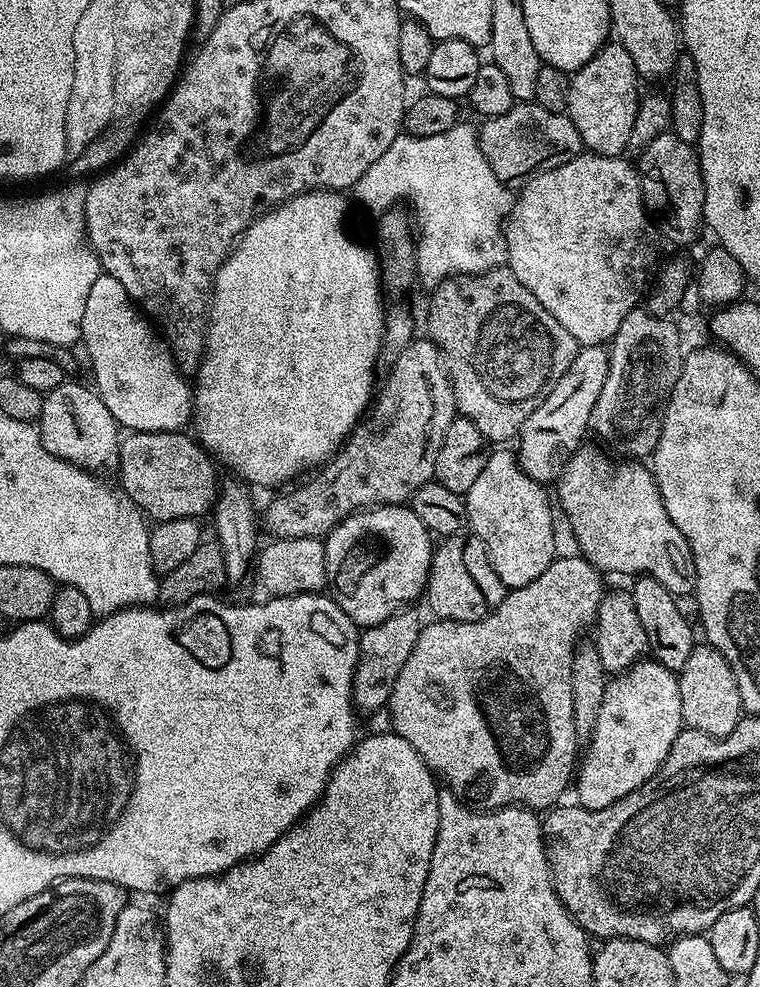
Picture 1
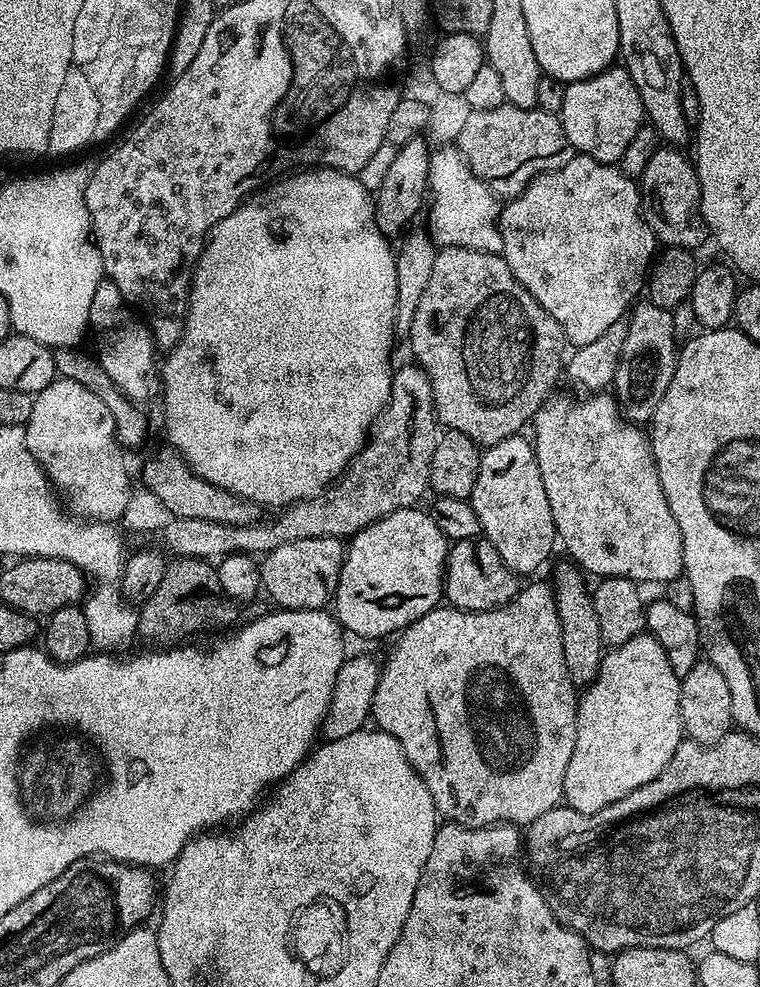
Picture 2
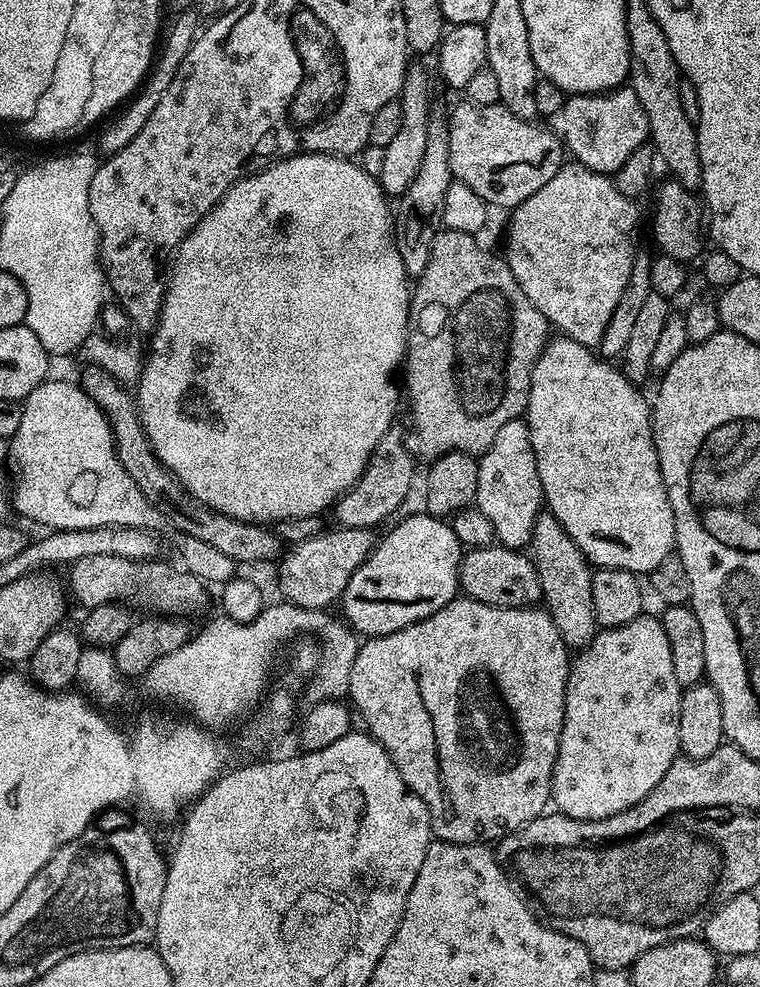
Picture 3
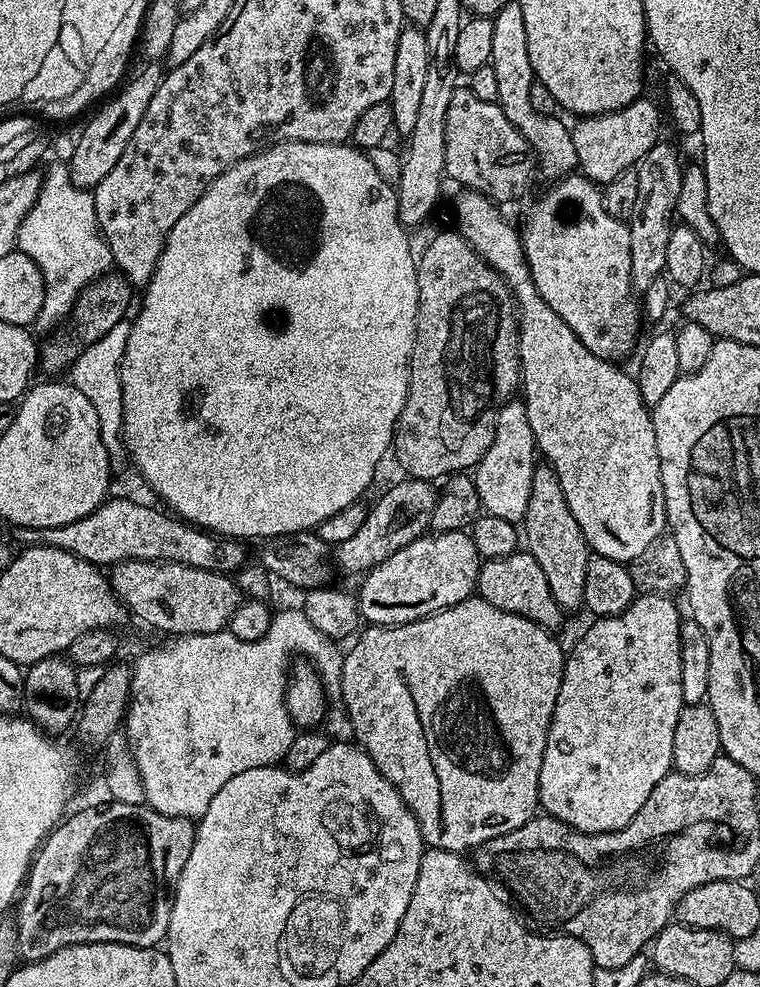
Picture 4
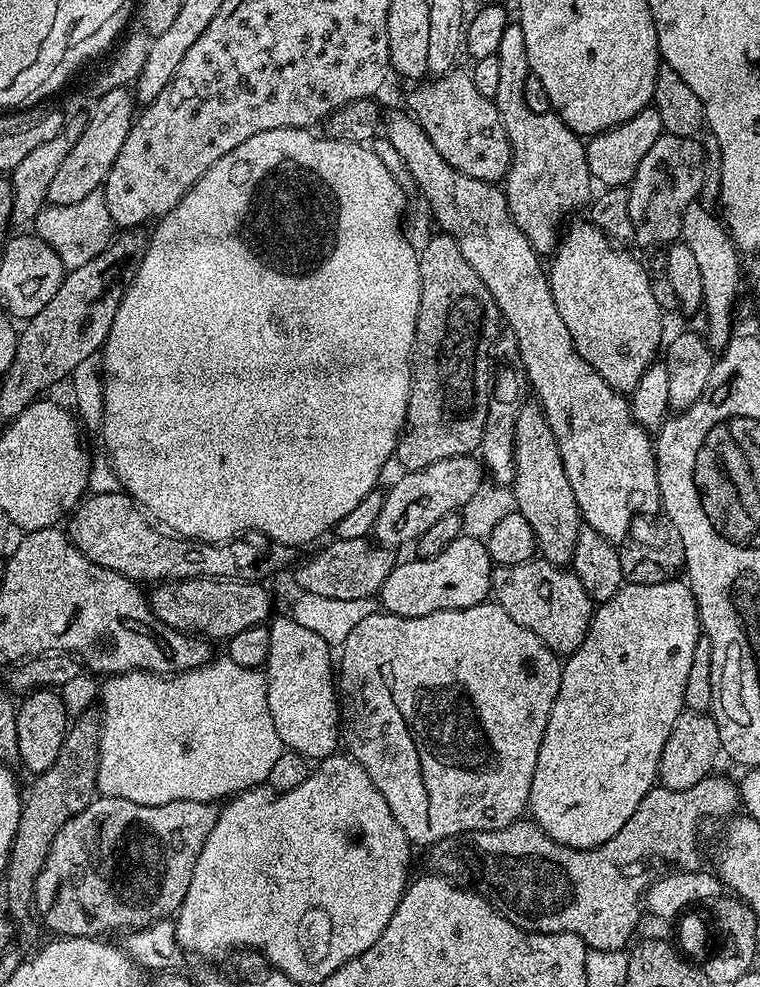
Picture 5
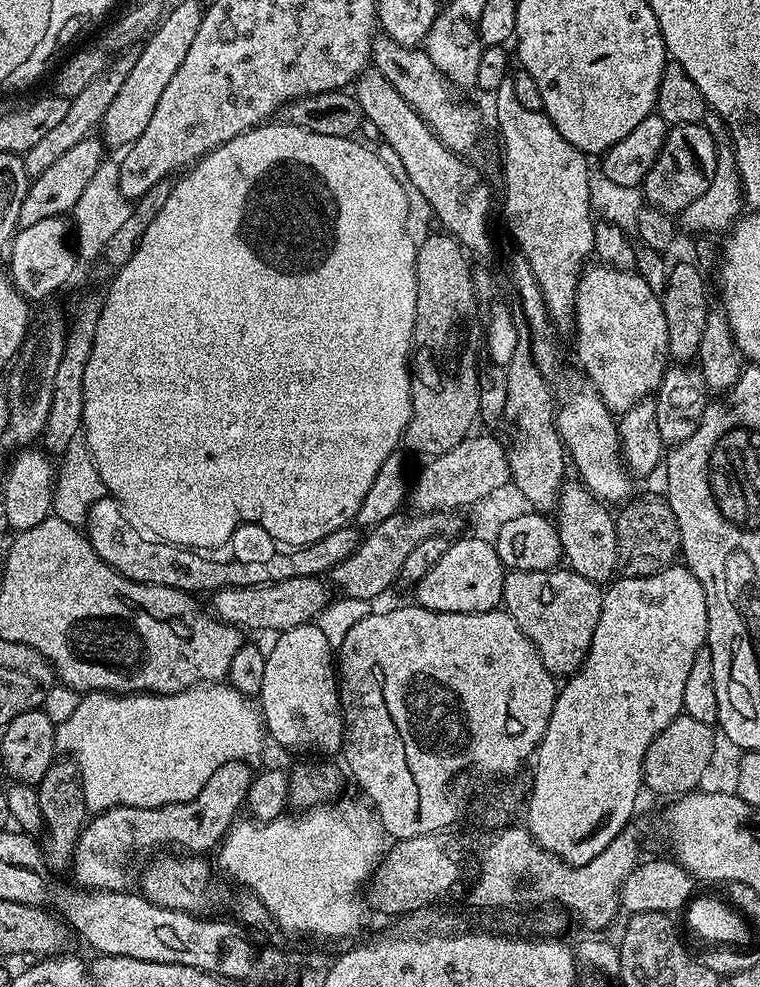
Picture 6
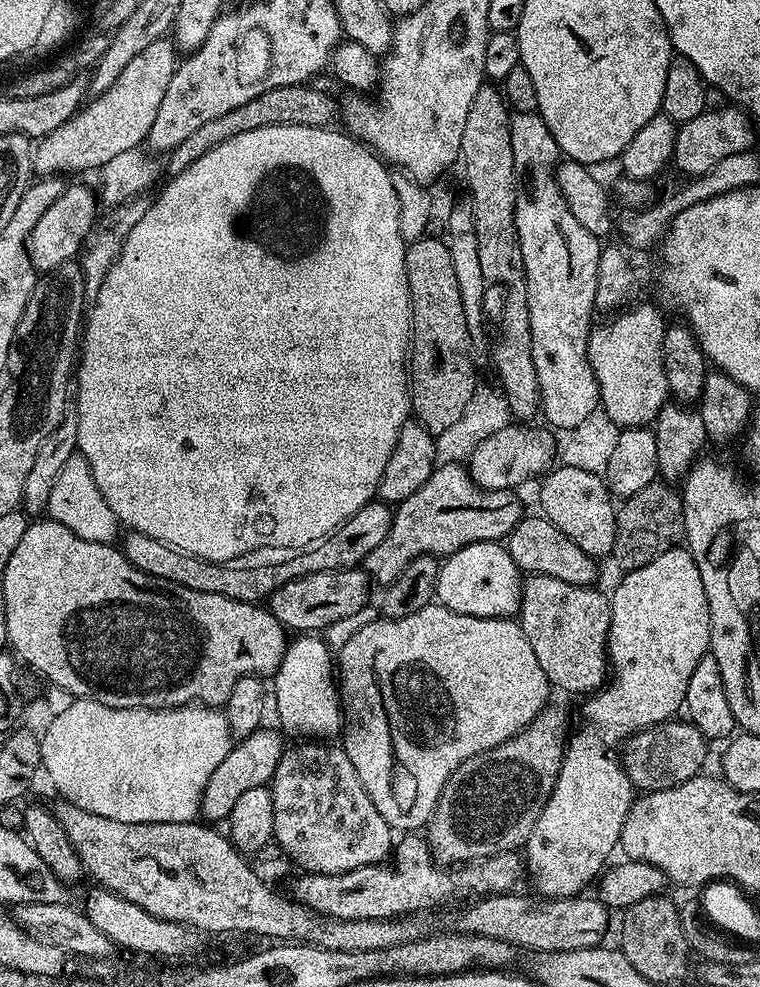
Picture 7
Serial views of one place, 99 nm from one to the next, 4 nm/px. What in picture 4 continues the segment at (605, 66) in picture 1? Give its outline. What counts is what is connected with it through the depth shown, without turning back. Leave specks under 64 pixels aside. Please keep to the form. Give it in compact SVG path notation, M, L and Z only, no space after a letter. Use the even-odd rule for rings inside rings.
M641 98L622 110L577 119L571 130L579 171L598 186L605 186L623 171L635 169L641 158L661 139L662 112L658 104L657 108L654 101Z

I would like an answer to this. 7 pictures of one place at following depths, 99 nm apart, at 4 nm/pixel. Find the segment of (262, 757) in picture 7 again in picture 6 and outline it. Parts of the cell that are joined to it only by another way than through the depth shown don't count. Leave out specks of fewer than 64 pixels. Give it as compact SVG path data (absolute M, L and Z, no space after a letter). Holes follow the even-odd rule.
M243 760L226 762L226 766L210 774L210 782L198 790L193 800L181 804L161 808L120 806L95 813L80 832L76 853L72 855L70 872L76 875L75 883L89 890L123 892L133 887L132 859L135 856L151 857L163 849L160 848L163 844L168 847L165 849L183 850L188 854L204 854L207 848L215 849L245 807L254 775L253 769L248 768L251 767Z

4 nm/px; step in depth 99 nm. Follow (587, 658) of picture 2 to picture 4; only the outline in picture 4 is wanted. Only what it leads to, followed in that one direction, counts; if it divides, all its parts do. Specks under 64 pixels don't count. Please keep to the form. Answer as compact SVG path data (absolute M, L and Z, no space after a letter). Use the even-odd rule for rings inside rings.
M538 466L533 471L530 500L526 502L526 514L522 521L522 536L528 539L527 552L534 562L538 562L538 566L542 566L542 574L546 574L546 582L550 582L554 602L565 610L579 609L584 602L590 549L578 521L574 519L574 514L570 514L570 506L566 506L566 496L562 494L558 478L550 467Z

